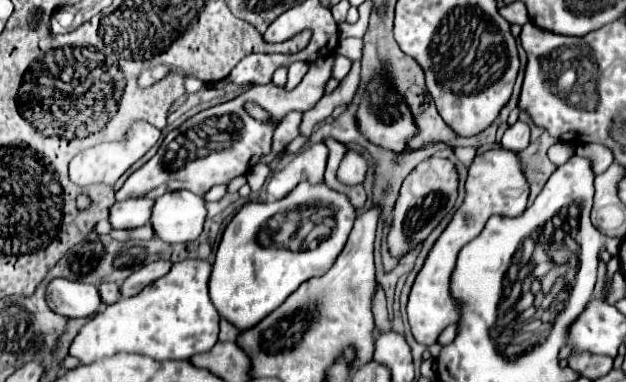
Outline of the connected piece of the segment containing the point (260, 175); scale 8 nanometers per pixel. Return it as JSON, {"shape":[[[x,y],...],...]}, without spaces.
{"shape":[[[254,166],[254,168],[250,168],[250,170],[248,170],[246,178],[248,178],[248,184],[250,184],[252,192],[258,192],[258,190],[264,186],[264,182],[266,182],[268,174],[270,174],[268,166]]]}

